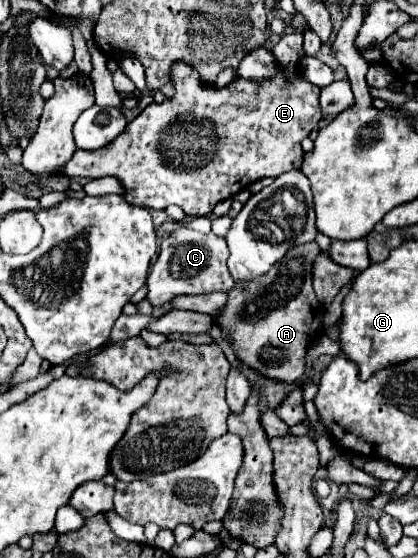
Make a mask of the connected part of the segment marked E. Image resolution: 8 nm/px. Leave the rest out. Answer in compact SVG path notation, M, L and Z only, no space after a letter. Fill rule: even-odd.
M175 65L171 71L175 85L175 97L165 103L151 103L137 119L133 119L125 131L107 147L97 151L77 149L71 161L63 167L63 175L99 179L113 175L121 179L125 187L125 199L131 205L147 209L165 209L179 205L189 217L209 215L211 209L241 189L263 177L279 177L285 171L299 169L303 161L301 141L317 127L323 113L319 109L319 87L297 75L295 81L285 79L285 71L279 69L277 77L265 83L251 83L235 79L223 89L203 85L199 75L189 65Z

